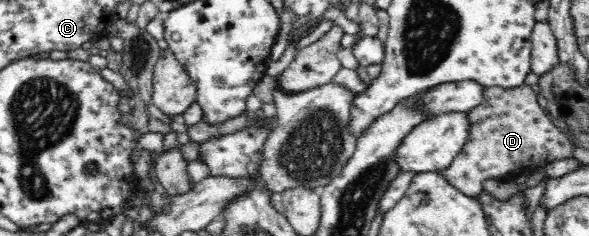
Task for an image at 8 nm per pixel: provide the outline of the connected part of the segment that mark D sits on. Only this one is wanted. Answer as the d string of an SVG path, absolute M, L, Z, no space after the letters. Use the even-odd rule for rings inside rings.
M522 84L511 88L488 86L484 91L484 99L478 107L470 109L471 131L468 141L463 145L462 151L454 159L437 172L460 193L475 197L480 193L482 183L486 179L507 179L516 169L524 169L529 165L536 165L540 161L554 161L573 157L572 144L568 137L554 123L544 107L544 101L539 97L538 90L530 85Z

